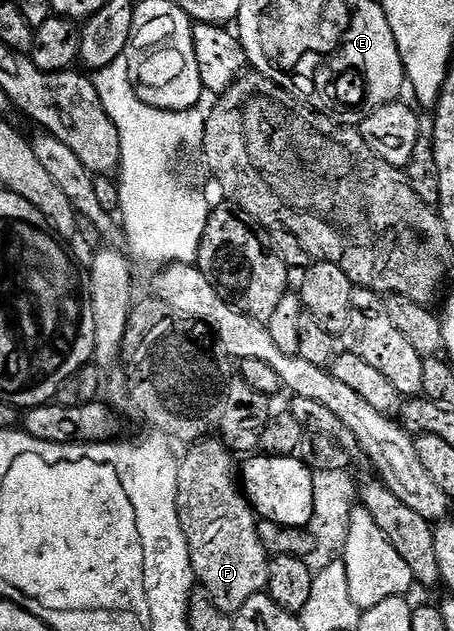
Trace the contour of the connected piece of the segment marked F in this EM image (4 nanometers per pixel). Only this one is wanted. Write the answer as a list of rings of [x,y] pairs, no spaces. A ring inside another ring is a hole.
[[[205,439],[194,444],[186,457],[180,458],[178,467],[178,511],[183,535],[189,544],[193,564],[193,576],[200,588],[208,591],[215,599],[219,611],[235,615],[257,593],[269,588],[269,563],[271,554],[263,547],[257,530],[258,516],[253,512],[249,500],[239,488],[239,465],[234,454],[217,439]]]

